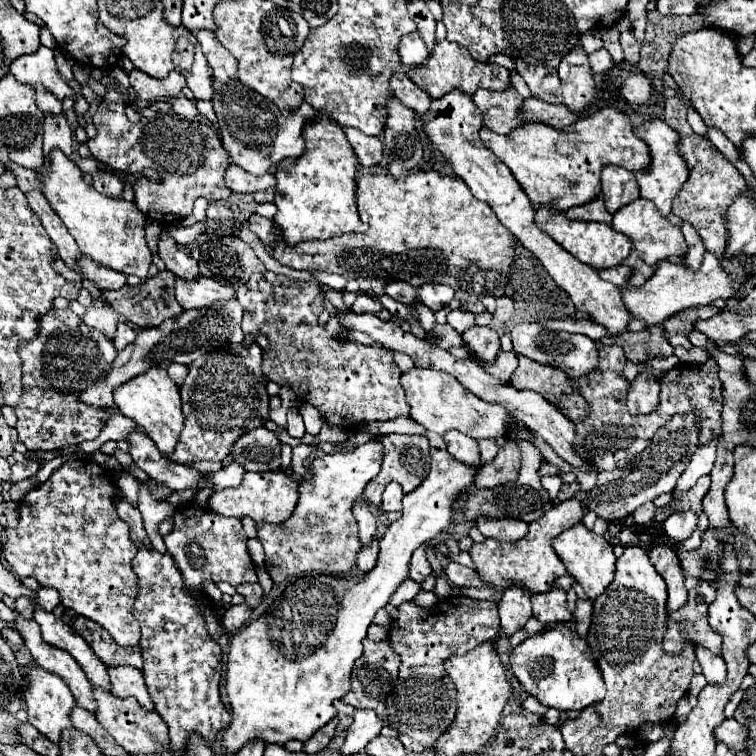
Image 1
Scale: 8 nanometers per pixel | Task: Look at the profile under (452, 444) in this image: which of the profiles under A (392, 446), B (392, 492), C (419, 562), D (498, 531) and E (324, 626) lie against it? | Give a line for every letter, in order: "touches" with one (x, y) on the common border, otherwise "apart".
A: apart
B: apart
C: apart
D: apart
E: touches (455, 457)

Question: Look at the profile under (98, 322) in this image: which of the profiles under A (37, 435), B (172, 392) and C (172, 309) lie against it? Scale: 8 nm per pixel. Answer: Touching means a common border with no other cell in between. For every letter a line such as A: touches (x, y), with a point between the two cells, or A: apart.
A: touches (96, 329)
B: apart
C: touches (113, 310)

